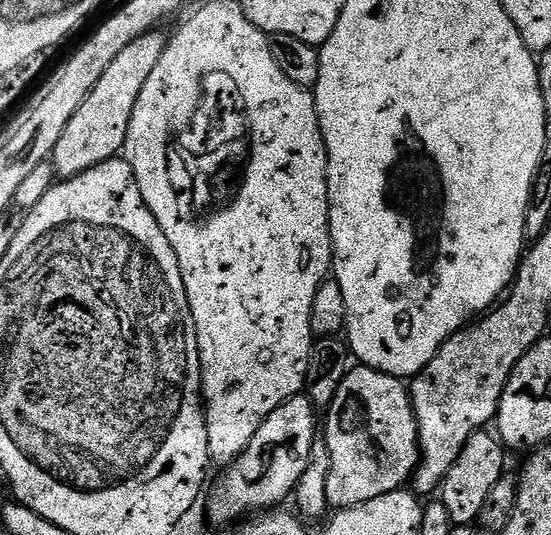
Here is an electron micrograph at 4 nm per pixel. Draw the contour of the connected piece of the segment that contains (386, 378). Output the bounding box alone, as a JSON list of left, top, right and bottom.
[323,368,421,510]

